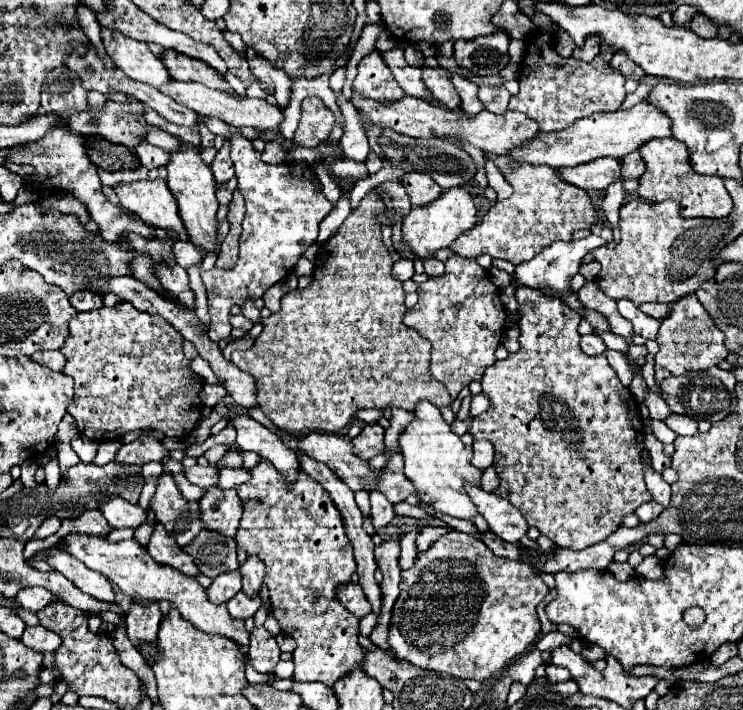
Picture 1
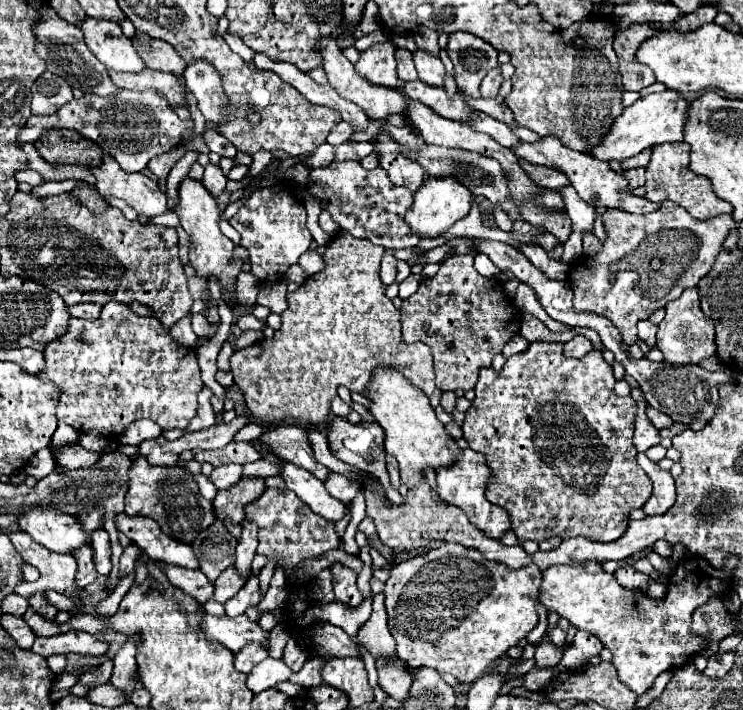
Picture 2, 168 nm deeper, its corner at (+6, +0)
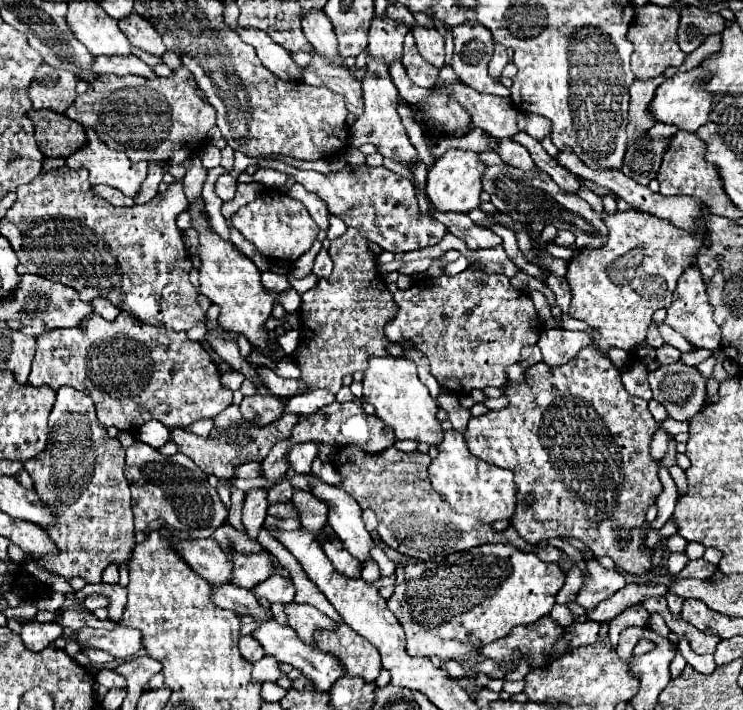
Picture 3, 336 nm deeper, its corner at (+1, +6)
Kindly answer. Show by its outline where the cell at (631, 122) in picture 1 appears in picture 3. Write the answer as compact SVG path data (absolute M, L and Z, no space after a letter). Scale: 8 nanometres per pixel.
M694 69L686 71L686 73L676 73L672 79L664 81L656 89L656 93L648 105L648 113L652 115L652 119L656 123L660 121L660 123L676 125L680 131L694 133L700 125L704 125L708 121L714 95L706 93L704 89L698 89L698 81L694 81L694 77L698 77L698 73L694 73Z

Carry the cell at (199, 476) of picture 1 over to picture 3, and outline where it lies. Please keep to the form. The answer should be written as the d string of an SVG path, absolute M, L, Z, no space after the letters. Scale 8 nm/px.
M246 461L234 467L234 477L248 479L248 477L258 477L258 475L260 475L260 463L256 461Z

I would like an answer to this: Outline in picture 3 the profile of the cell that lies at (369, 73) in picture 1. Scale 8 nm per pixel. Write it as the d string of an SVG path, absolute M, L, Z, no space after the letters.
M374 17L368 35L370 57L382 59L386 65L402 59L402 41L408 31L408 25L396 23L390 17Z

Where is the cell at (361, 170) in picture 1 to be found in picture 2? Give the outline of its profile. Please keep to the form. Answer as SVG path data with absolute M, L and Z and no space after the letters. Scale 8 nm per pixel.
M333 161L327 167L311 169L309 193L321 201L321 209L329 211L333 221L359 239L369 239L373 245L385 249L407 249L417 247L421 237L409 231L405 213L413 203L413 193L405 187L397 187L387 177L383 167L367 171L357 161Z

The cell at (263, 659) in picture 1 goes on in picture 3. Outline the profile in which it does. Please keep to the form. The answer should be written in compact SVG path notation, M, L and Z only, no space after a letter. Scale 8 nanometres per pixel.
M250 635L240 637L240 653L250 663L256 663L256 661L260 661L264 657L262 645L258 641L254 641L254 637L250 637Z

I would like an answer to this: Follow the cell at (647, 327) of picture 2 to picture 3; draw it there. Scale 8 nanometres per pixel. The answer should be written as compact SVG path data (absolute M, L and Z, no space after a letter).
M656 323L656 327L658 327L658 333L662 335L662 339L664 339L664 343L668 343L668 345L672 345L672 347L676 347L678 351L690 351L690 349L694 349L678 331L674 331L674 329L670 329L666 323Z

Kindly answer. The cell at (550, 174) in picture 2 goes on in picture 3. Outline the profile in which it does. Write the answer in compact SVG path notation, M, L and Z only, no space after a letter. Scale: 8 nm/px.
M510 139L502 141L502 145L498 147L498 153L500 153L500 157L502 157L508 165L514 165L514 167L518 167L518 169L522 169L522 171L536 171L536 169L538 169L536 163L532 161L530 153L528 153L522 145L518 145L518 143L510 141Z

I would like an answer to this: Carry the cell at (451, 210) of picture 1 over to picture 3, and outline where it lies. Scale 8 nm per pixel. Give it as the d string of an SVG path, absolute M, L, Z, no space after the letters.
M448 149L428 171L426 195L430 199L430 207L436 211L454 211L454 213L468 213L476 209L482 203L480 177L484 173L484 167L486 165L478 159L478 153Z

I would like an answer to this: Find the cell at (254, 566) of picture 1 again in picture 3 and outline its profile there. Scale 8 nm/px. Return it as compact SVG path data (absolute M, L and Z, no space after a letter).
M252 489L246 493L244 509L242 509L242 523L244 523L244 529L250 539L256 539L262 529L262 523L266 517L266 505L268 505L266 491Z

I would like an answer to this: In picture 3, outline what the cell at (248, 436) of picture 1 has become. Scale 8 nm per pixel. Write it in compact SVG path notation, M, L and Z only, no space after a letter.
M308 473L306 479L310 481L310 493L324 501L328 507L328 525L334 529L334 533L342 539L344 547L358 557L360 561L370 557L370 547L372 547L372 537L364 529L362 523L362 511L354 497L346 495L344 489L334 487L318 479L316 475Z

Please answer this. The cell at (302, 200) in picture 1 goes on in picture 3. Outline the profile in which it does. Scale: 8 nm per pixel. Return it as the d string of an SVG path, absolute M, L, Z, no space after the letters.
M270 189L268 193L262 193L258 199L254 199L252 203L240 207L236 211L236 215L232 217L232 225L250 241L254 243L254 247L268 259L278 261L278 263L288 263L294 265L316 241L318 237L318 225L314 223L314 219L310 217L308 209L288 197L286 193L278 191L278 189Z

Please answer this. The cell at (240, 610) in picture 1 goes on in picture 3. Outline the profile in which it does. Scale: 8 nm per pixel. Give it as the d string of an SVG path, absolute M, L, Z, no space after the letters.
M272 575L266 581L254 585L250 589L256 599L266 599L270 603L290 603L294 599L294 585L290 579Z

